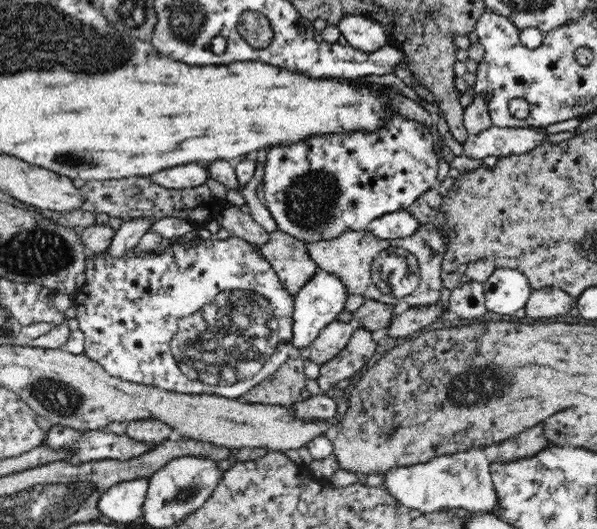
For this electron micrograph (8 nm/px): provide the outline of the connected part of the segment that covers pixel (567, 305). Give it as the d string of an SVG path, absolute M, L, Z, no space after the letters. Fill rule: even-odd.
M544 287L533 290L525 306L526 315L534 320L566 316L575 307L577 297L570 296L563 288Z

